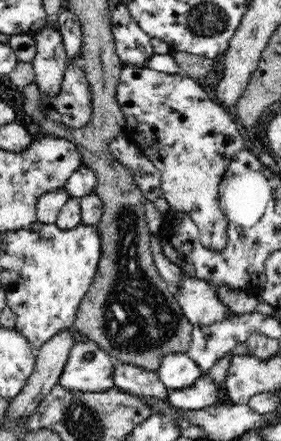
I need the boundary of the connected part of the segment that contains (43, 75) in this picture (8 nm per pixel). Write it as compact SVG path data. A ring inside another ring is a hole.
M47 24L34 38L37 48L32 61L34 82L42 95L57 97L68 63L62 35Z

